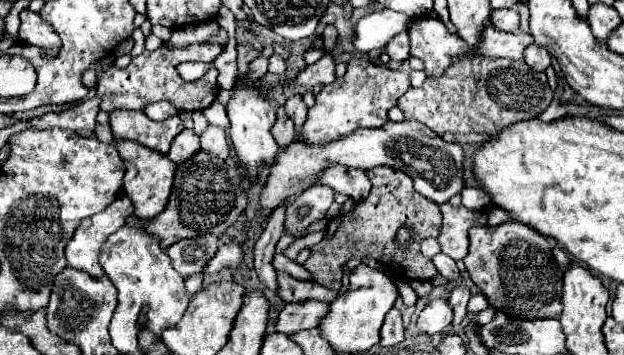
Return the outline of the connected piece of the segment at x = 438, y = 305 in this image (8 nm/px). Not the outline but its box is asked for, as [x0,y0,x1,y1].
[417,299,453,335]

